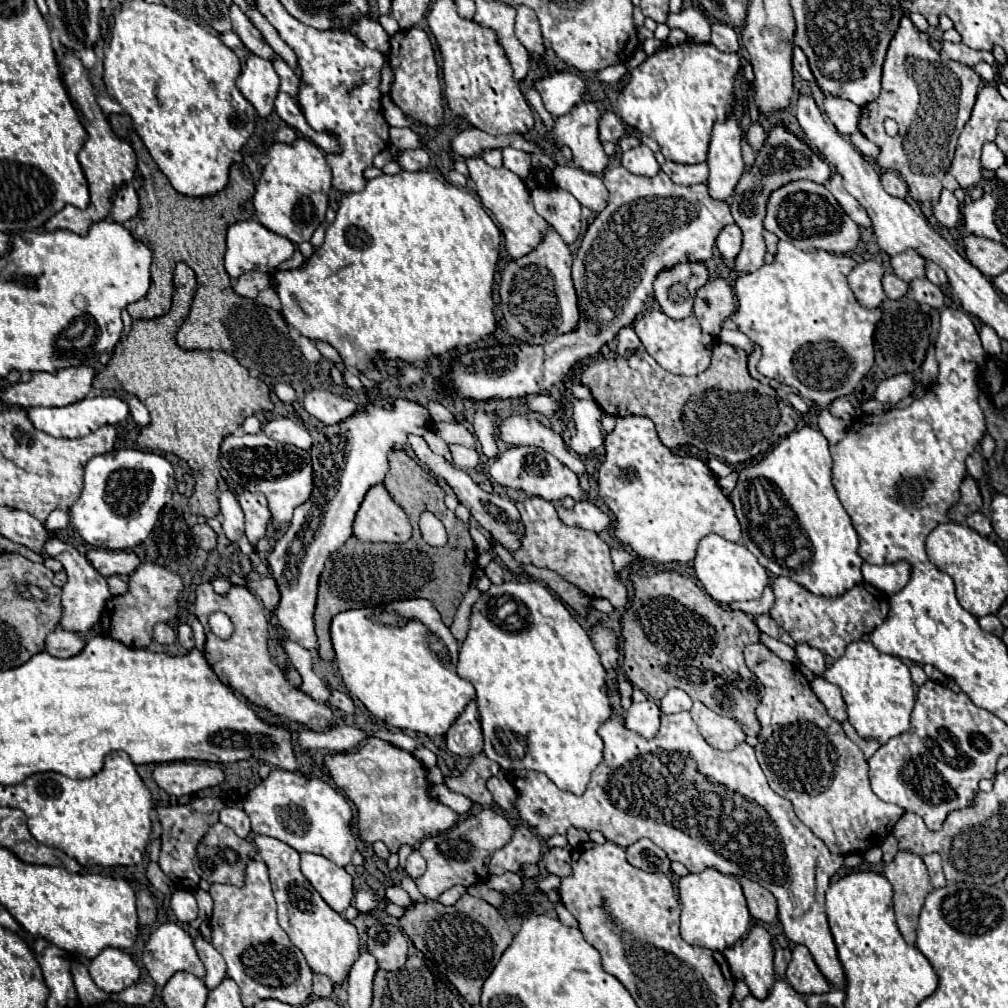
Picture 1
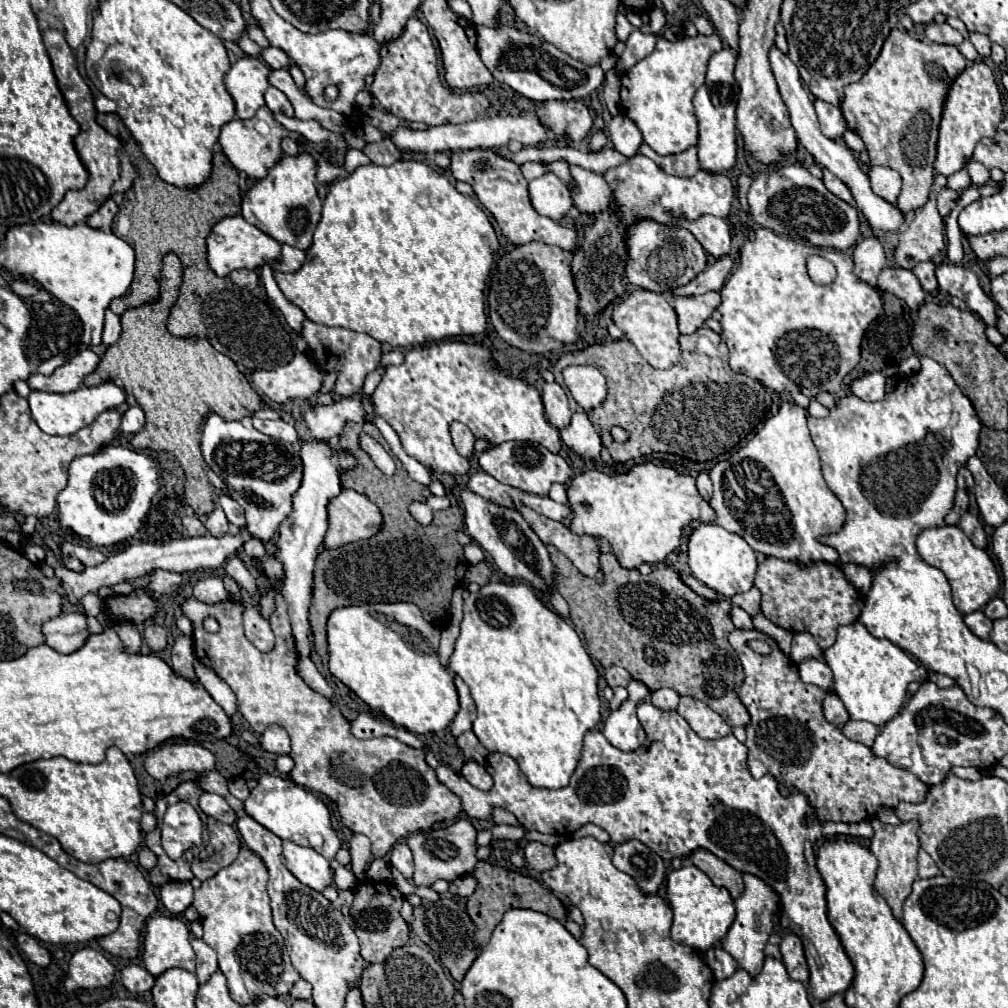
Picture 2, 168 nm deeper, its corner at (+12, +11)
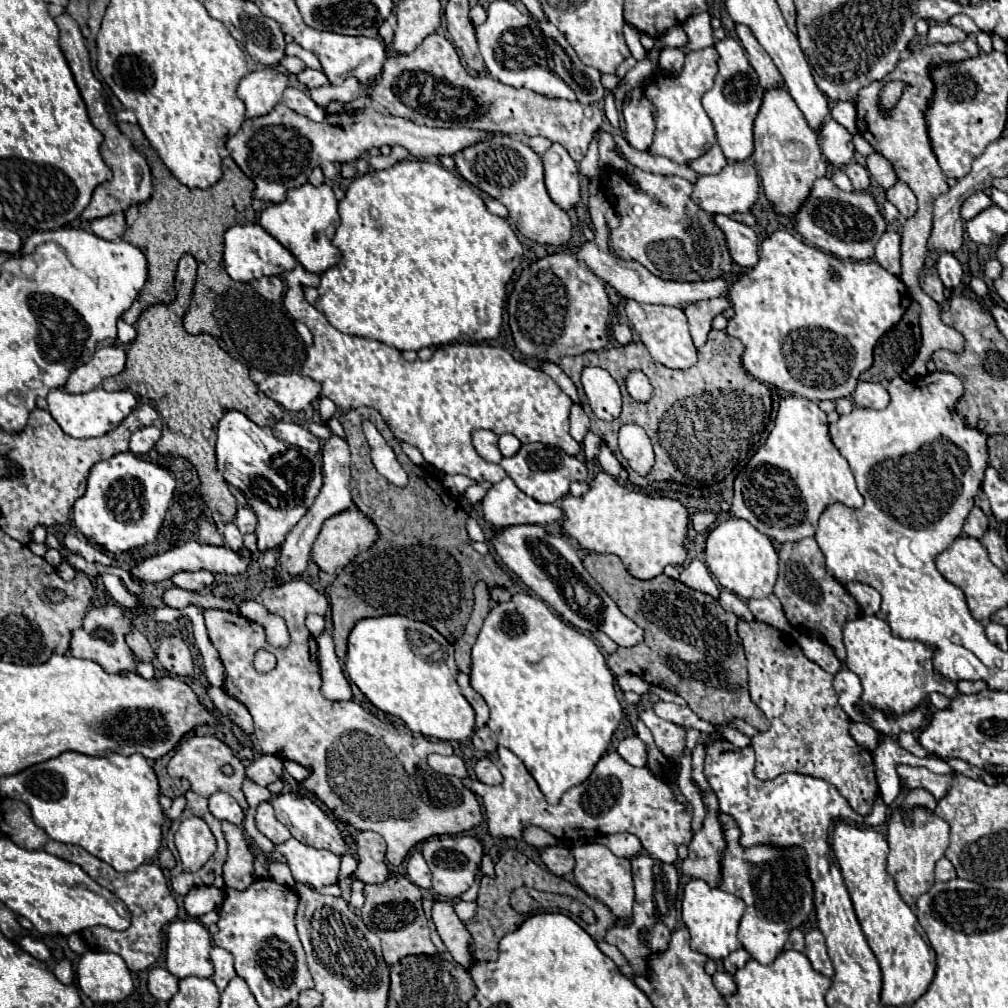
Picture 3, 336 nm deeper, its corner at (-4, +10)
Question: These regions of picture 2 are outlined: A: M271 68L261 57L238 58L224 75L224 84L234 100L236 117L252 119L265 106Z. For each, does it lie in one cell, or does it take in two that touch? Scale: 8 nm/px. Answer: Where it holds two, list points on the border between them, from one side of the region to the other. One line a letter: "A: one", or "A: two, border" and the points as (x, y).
A: one

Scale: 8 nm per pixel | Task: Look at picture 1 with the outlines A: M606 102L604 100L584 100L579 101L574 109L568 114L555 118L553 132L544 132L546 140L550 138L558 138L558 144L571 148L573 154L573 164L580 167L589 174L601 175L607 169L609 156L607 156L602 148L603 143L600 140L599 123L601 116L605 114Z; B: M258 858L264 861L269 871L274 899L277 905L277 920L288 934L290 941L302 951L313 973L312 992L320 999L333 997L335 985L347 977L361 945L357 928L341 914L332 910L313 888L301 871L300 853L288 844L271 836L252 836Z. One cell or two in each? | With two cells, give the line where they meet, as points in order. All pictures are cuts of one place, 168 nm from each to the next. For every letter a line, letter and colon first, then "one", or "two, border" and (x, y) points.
A: one
B: two, border (313, 973), (320, 972), (325, 974), (335, 984)

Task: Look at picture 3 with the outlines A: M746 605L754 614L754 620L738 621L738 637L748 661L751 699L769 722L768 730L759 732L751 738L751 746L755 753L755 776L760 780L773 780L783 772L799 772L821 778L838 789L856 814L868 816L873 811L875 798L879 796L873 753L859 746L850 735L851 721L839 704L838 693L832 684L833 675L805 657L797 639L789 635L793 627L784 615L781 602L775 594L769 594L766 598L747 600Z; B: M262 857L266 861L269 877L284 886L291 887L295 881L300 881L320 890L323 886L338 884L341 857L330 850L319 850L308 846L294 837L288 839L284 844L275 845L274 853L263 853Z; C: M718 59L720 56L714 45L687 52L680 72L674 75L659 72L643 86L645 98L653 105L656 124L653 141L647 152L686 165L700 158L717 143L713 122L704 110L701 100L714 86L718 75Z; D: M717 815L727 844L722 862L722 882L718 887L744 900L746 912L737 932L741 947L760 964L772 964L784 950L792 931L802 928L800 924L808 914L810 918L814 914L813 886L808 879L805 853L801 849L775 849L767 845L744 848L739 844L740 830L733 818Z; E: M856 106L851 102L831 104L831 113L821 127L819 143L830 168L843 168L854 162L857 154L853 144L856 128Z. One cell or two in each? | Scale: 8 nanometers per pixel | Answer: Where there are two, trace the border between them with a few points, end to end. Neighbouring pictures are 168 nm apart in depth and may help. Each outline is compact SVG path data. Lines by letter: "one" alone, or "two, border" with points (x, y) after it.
A: two, border (754, 619), (771, 625), (788, 633)
B: two, border (266, 861), (271, 858), (283, 861), (295, 880)
C: one
D: one
E: two, border (829, 116), (844, 125), (853, 134)

